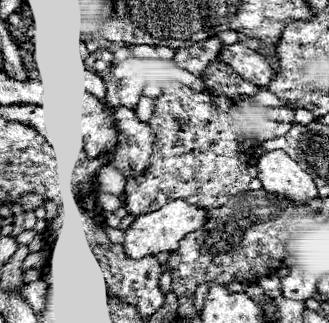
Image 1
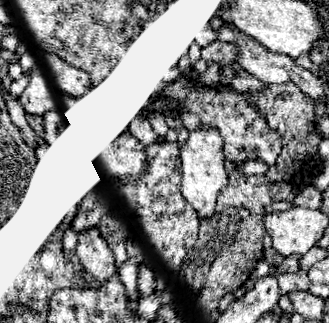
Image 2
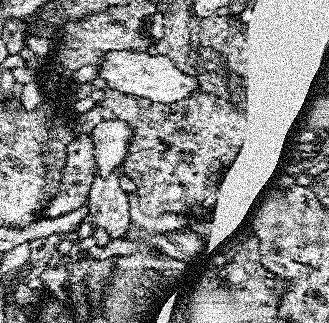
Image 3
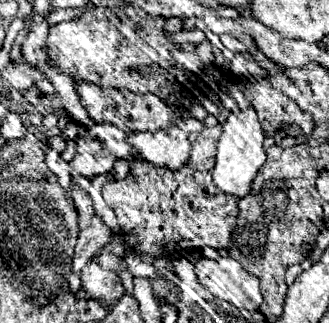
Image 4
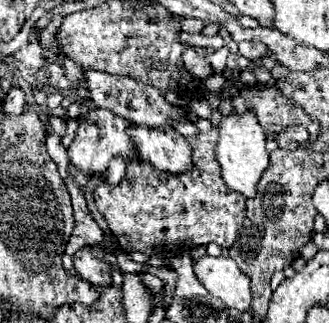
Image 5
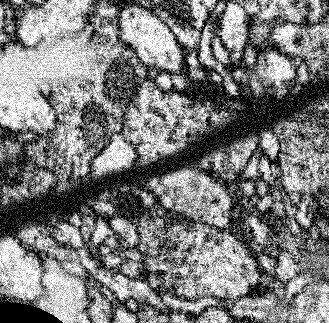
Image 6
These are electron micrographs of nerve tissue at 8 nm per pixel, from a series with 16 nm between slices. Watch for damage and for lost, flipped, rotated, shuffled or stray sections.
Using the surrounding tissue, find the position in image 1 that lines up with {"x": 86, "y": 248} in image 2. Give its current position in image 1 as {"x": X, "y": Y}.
{"x": 237, "y": 53}

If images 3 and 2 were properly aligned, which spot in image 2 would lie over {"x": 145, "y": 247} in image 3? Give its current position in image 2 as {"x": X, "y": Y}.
{"x": 28, "y": 133}

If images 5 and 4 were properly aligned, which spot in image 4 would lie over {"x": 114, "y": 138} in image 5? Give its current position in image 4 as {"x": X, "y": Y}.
{"x": 115, "y": 147}

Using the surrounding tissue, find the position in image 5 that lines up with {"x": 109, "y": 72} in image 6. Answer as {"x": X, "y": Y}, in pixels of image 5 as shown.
{"x": 259, "y": 248}

